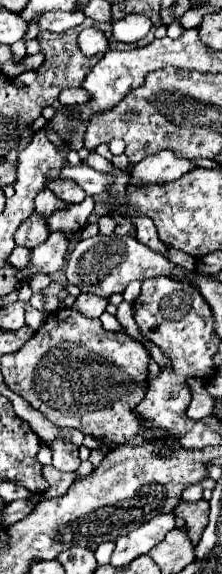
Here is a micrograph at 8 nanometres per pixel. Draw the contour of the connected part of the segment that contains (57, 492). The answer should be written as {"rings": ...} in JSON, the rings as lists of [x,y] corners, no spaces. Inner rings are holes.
{"rings":[[[43,466],[43,472],[47,476],[47,482],[51,484],[47,492],[43,492],[43,498],[57,498],[63,496],[69,486],[79,478],[77,472],[59,472],[53,466]]]}

